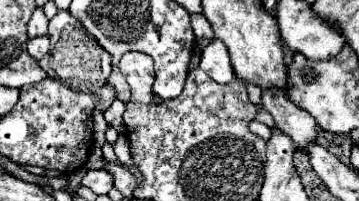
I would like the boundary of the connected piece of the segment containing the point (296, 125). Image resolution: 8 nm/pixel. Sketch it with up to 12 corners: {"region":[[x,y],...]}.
{"region":[[262,89],[262,105],[300,149],[316,139],[312,115],[284,89]]}

